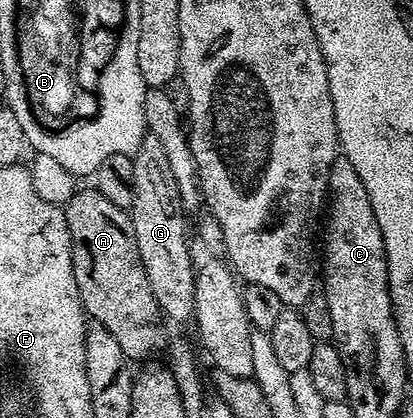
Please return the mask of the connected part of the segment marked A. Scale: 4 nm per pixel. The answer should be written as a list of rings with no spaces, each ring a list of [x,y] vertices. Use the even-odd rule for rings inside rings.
[[[93,187],[79,188],[74,198],[66,202],[64,212],[70,232],[72,267],[87,318],[95,325],[102,325],[104,331],[110,332],[112,339],[120,343],[120,351],[124,351],[131,362],[137,363],[145,357],[154,357],[161,349],[163,352],[168,345],[167,326],[156,303],[156,295],[152,295],[152,287],[148,287],[148,275],[144,275],[144,263],[140,259],[140,247],[136,247],[136,235],[129,212],[104,199],[104,195],[100,195],[100,191]]]

